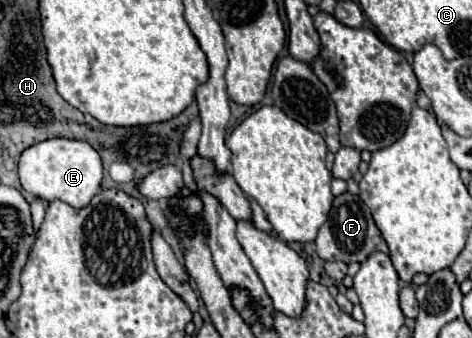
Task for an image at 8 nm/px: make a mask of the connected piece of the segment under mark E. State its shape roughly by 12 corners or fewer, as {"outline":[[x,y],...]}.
{"outline":[[47,139],[19,159],[21,187],[85,207],[103,165],[81,139]]}

